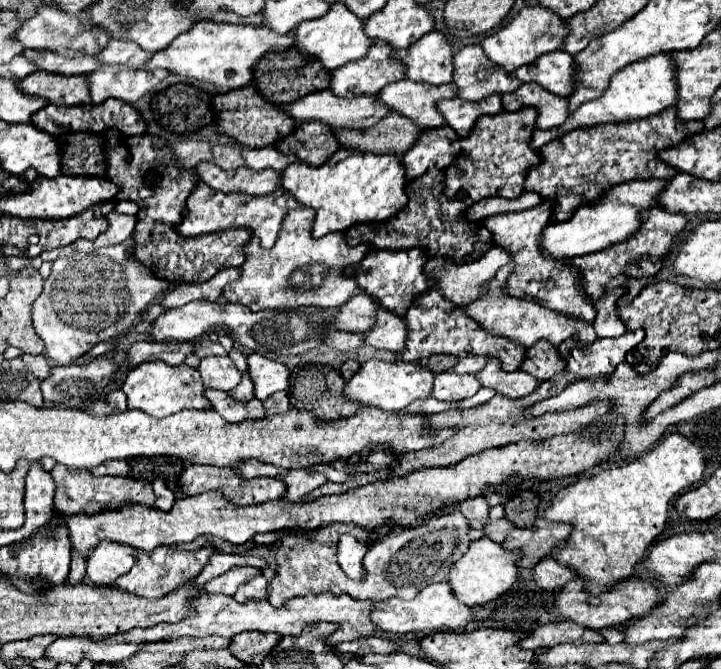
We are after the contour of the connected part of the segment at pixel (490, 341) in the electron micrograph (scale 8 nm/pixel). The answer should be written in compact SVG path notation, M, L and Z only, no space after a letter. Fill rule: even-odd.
M436 287L428 289L424 295L420 295L420 299L416 299L416 303L412 303L412 307L406 313L406 325L408 325L408 339L406 339L406 347L398 353L398 361L420 361L422 357L430 357L436 353L448 353L448 355L456 355L456 357L466 357L466 355L474 353L474 355L498 357L502 361L504 371L516 371L524 363L526 349L520 343L506 339L502 335L492 335L492 333L484 331L474 319L470 319L470 315L466 315L464 307L448 301ZM422 311L424 313L430 311L436 317L430 333L424 331L424 327L422 327Z

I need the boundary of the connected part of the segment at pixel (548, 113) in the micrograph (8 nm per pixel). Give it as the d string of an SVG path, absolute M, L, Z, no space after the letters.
M524 83L514 93L506 93L502 97L504 111L518 111L522 107L536 107L540 111L540 119L536 121L538 129L550 129L560 127L568 117L568 99L550 93L538 83Z

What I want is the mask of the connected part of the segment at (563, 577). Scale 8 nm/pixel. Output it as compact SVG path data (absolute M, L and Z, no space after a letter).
M548 557L542 563L538 563L538 567L534 569L534 579L542 589L560 589L564 587L568 581L572 581L576 577L576 571L570 569L568 565L556 563L556 559Z

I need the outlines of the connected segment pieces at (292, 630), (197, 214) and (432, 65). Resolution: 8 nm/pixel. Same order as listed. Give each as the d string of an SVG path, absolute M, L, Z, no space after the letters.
M202 593L194 597L194 609L196 615L182 619L178 623L160 623L152 629L132 629L124 635L114 635L110 641L164 641L164 639L176 639L176 637L208 637L208 635L222 635L222 637L234 637L242 631L262 631L262 633L278 633L282 637L286 635L300 635L304 627L314 627L320 621L336 623L340 629L328 637L328 645L338 645L342 641L356 641L360 637L372 637L378 627L372 623L372 605L374 601L358 601L350 595L332 595L332 593L320 593L320 595L306 595L300 599L290 599L284 607L274 609L268 601L248 601L238 603L234 597L228 595L208 595Z
M198 183L194 193L188 197L186 207L188 213L184 215L182 223L176 227L176 231L184 237L196 237L196 235L204 235L204 233L214 233L214 231L226 231L226 229L234 229L234 227L246 227L250 229L256 237L260 237L260 243L264 249L272 249L276 239L278 239L278 231L282 227L282 219L286 217L286 213L290 209L298 209L300 203L296 199L288 199L288 209L280 209L274 205L276 195L266 195L266 197L252 197L252 195L240 195L240 193L218 193L212 191L212 187L208 187L206 183Z
M440 31L426 33L412 43L412 47L394 49L392 57L404 61L408 69L406 77L412 81L424 81L432 85L452 83L454 51L446 35Z

